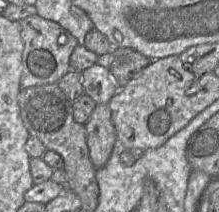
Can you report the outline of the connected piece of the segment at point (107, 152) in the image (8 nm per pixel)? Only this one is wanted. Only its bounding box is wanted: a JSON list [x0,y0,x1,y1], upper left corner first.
[84,104,117,168]

